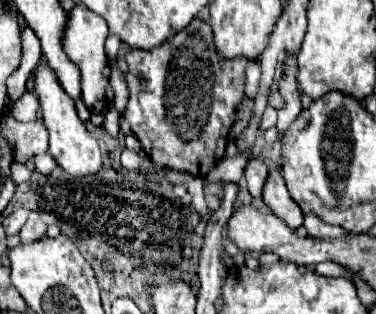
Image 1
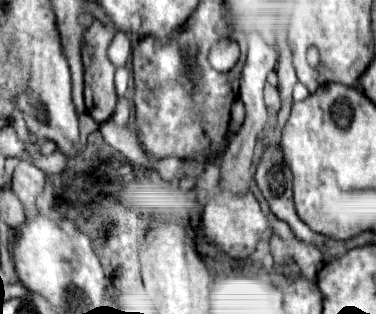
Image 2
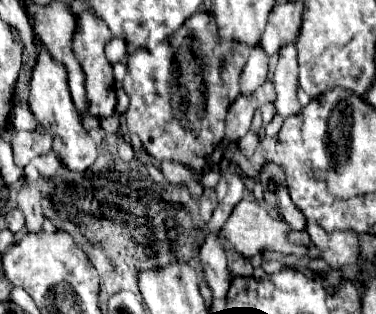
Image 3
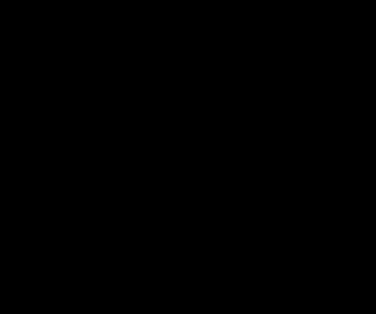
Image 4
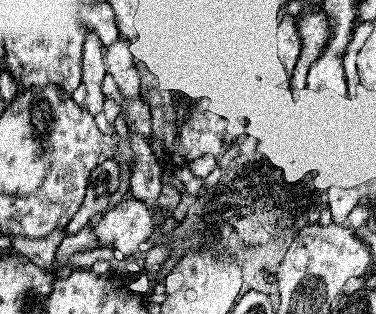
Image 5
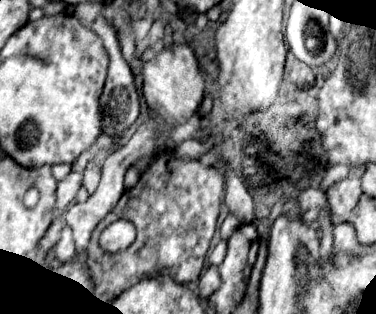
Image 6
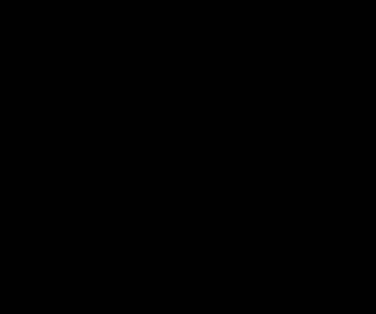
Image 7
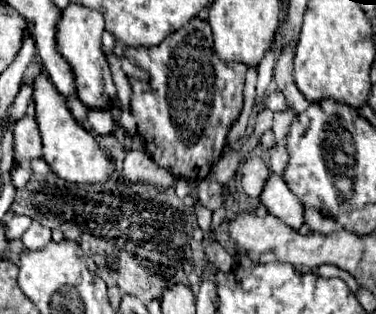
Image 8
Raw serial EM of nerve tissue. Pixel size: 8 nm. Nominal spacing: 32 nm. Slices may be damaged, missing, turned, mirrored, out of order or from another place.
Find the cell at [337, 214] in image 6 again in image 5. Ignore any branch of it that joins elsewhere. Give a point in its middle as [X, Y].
[342, 196]

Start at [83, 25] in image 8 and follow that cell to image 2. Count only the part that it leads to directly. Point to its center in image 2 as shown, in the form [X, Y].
[100, 97]

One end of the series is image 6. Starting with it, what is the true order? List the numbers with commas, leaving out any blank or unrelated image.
6, 2, 5, 3, 1, 8

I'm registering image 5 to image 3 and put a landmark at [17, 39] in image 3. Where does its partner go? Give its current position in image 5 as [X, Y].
[359, 40]

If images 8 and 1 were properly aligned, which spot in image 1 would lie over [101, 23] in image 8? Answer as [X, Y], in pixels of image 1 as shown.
[105, 26]

